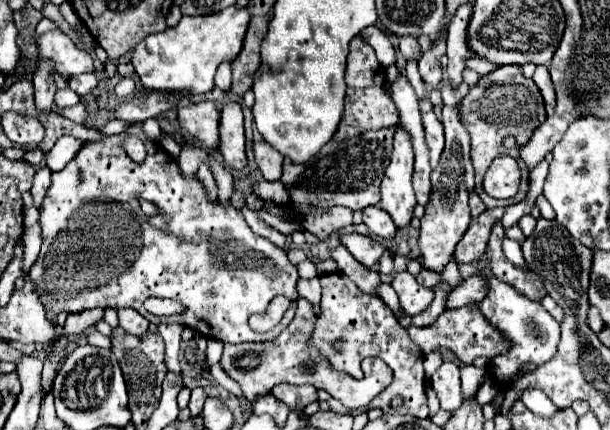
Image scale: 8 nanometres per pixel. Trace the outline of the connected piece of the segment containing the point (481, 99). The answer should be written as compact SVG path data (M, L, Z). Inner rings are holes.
M506 65L506 67L498 67L494 73L484 75L480 79L480 83L476 87L470 89L470 93L462 99L462 123L466 125L470 137L472 137L472 165L476 171L476 193L480 195L480 199L484 201L484 205L488 209L492 207L506 207L508 203L518 203L526 197L528 193L528 167L524 165L524 161L520 159L520 147L526 145L534 133L534 129L546 119L546 111L544 111L544 101L542 95L538 93L538 87L534 85L532 79L526 79L520 73L518 65ZM506 137L514 137L516 139L516 147L514 149L506 149L502 145L502 141ZM506 153L510 157L514 157L522 169L522 185L520 185L520 193L512 199L494 199L490 195L486 195L486 191L482 189L482 177L486 173L486 169L490 167L490 163L494 161L496 155Z

